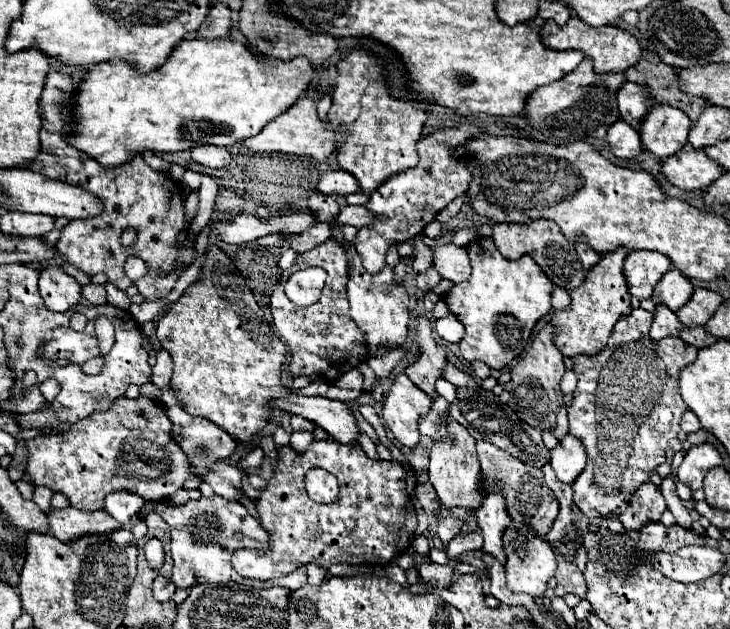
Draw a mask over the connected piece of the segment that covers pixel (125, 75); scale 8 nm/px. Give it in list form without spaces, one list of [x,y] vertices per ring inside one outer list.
[[[192,39],[192,41],[180,41],[180,45],[176,45],[172,57],[168,57],[168,61],[164,65],[160,65],[160,69],[154,69],[152,73],[140,75],[136,73],[130,65],[126,65],[126,61],[120,59],[112,59],[106,63],[98,63],[86,69],[86,75],[82,77],[82,81],[76,87],[74,93],[74,121],[72,121],[72,137],[68,139],[68,143],[88,155],[92,155],[92,159],[100,161],[100,165],[104,167],[116,167],[122,163],[128,163],[134,155],[144,153],[144,151],[152,151],[152,153],[174,153],[174,151],[186,151],[192,149],[196,145],[220,145],[220,147],[232,147],[236,143],[240,143],[246,137],[256,135],[264,125],[268,125],[272,119],[276,119],[278,115],[282,115],[288,107],[292,107],[292,103],[296,103],[308,83],[314,77],[314,67],[310,61],[306,61],[304,57],[296,57],[292,61],[280,61],[280,59],[258,59],[246,45],[230,41],[230,39]]]

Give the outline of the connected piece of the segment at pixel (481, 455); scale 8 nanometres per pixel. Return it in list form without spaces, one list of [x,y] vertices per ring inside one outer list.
[[[478,441],[476,443],[476,455],[478,463],[482,469],[482,481],[480,481],[480,491],[482,493],[494,493],[496,489],[502,489],[502,495],[506,499],[506,509],[512,521],[526,523],[538,537],[546,535],[558,515],[558,501],[552,497],[552,491],[548,485],[544,485],[544,475],[538,467],[524,465],[516,457],[508,455],[506,451],[494,447],[488,441]]]

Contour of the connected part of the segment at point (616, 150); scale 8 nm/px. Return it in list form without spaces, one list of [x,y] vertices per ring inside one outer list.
[[[616,121],[608,133],[606,133],[606,143],[610,145],[610,151],[620,157],[620,159],[634,159],[642,153],[642,141],[636,129],[632,129],[624,121]]]

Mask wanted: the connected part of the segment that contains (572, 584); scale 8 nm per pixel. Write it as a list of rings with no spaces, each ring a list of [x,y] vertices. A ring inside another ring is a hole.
[[[562,557],[558,559],[558,569],[556,569],[556,581],[558,585],[554,587],[554,595],[558,597],[564,597],[568,593],[574,593],[578,595],[580,599],[586,597],[586,585],[584,585],[584,577],[582,573],[576,569],[574,563],[568,563],[564,561]]]

